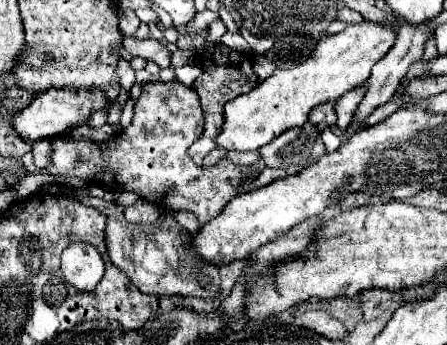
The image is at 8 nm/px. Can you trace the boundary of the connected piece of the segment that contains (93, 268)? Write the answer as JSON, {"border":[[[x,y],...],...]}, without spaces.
{"border":[[[74,243],[62,253],[64,279],[80,291],[92,291],[104,273],[100,253],[86,243]]]}

